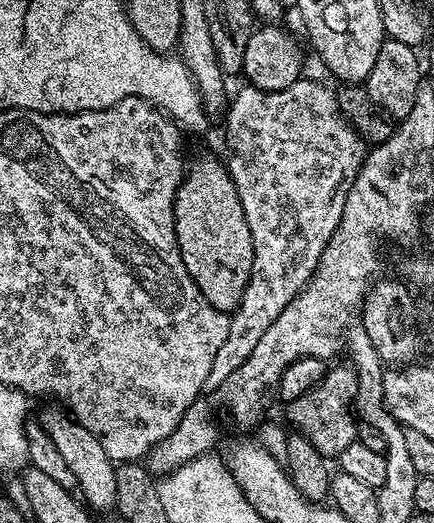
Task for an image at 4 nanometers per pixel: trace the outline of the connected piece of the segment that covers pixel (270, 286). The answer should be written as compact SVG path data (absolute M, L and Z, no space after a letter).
M301 77L297 83L286 89L263 91L251 85L244 85L240 92L231 96L224 119L224 135L228 138L228 151L232 160L227 160L228 172L232 175L242 201L242 213L246 213L246 225L250 225L250 237L254 241L254 265L250 269L250 281L238 296L240 304L231 312L228 320L226 341L210 365L208 387L215 389L254 353L254 345L270 325L274 317L290 305L290 301L312 279L322 253L338 229L342 217L343 202L337 201L336 190L340 182L356 178L364 163L366 144L354 128L344 119L338 109L336 91L323 87L308 77Z

